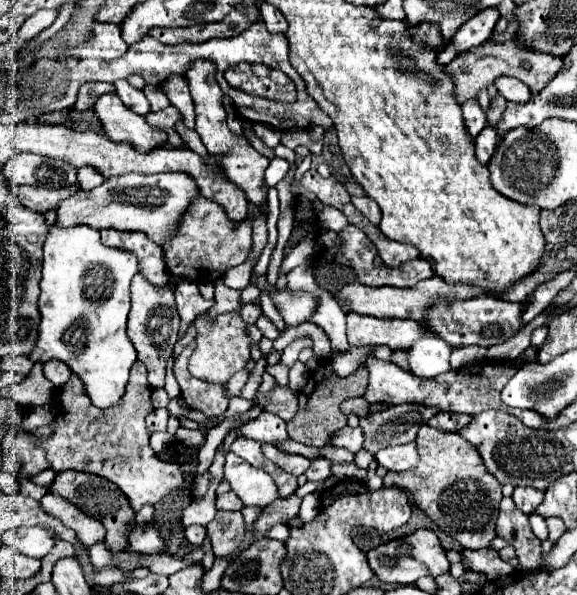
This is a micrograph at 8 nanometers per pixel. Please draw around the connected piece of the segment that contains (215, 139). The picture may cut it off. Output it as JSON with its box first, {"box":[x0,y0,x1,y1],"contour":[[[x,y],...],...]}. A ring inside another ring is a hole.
{"box":[186,60,270,208],"contour":[[[206,60],[194,62],[190,66],[190,70],[186,72],[186,82],[190,86],[190,94],[192,94],[192,100],[196,106],[196,132],[200,136],[202,144],[208,148],[208,152],[212,156],[216,156],[216,160],[224,168],[226,176],[232,178],[232,182],[246,194],[246,198],[252,204],[264,208],[264,202],[268,202],[268,186],[264,182],[264,170],[270,160],[266,156],[262,156],[260,152],[256,152],[244,136],[236,136],[230,132],[230,128],[226,124],[226,110],[222,106],[222,91],[214,74],[216,74],[214,64],[210,64]]]}

